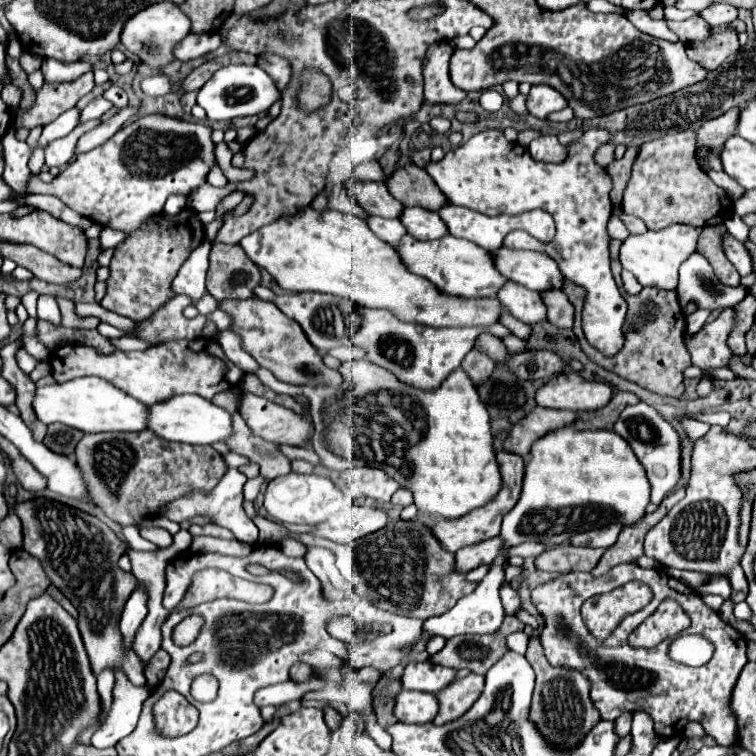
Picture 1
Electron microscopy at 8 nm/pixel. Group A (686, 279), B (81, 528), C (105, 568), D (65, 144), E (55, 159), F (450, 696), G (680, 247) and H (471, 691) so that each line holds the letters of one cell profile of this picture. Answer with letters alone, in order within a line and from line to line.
A
B C
D E
F H
G

